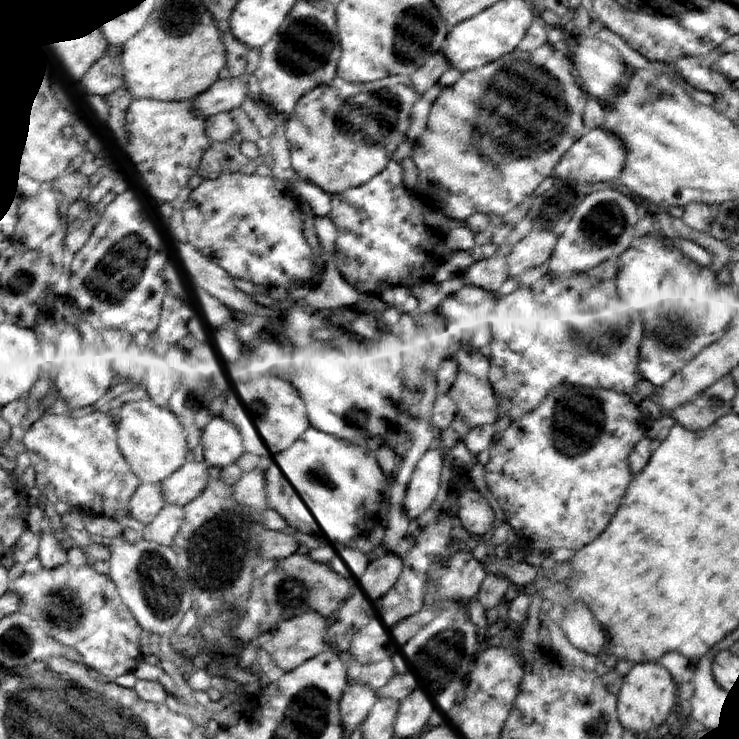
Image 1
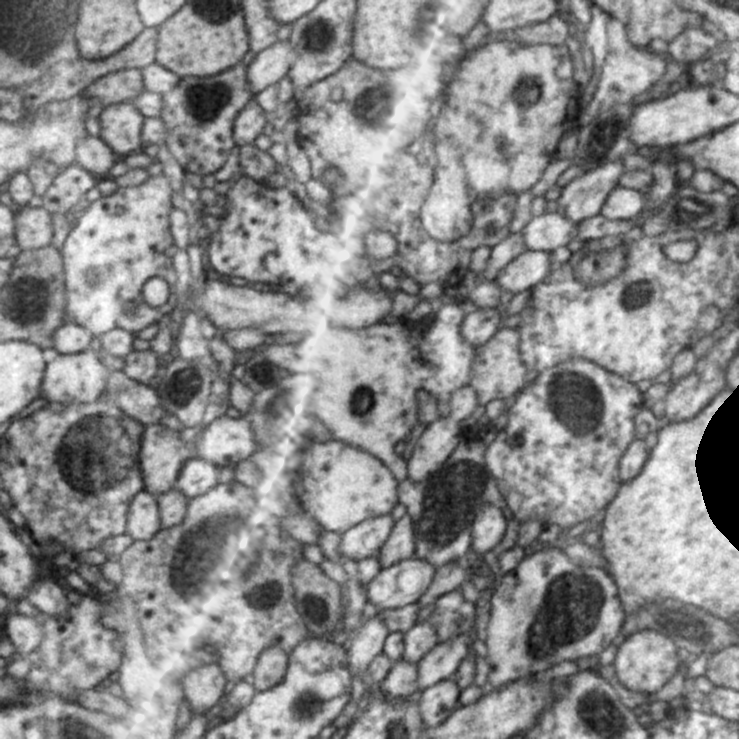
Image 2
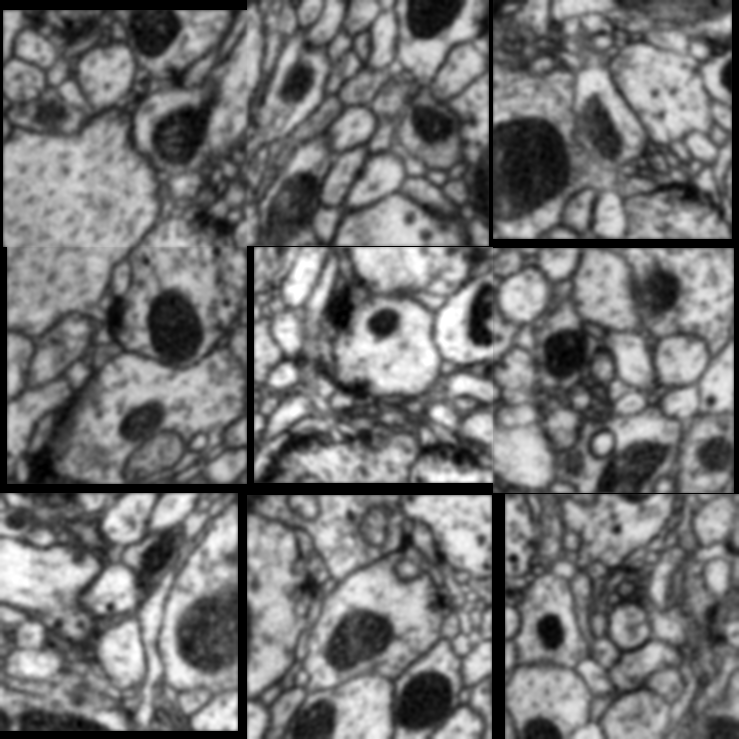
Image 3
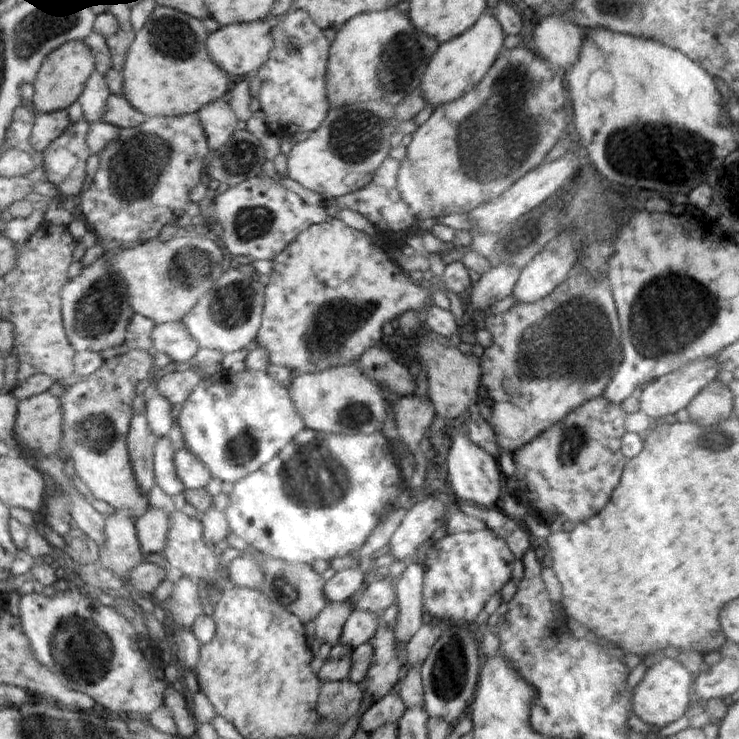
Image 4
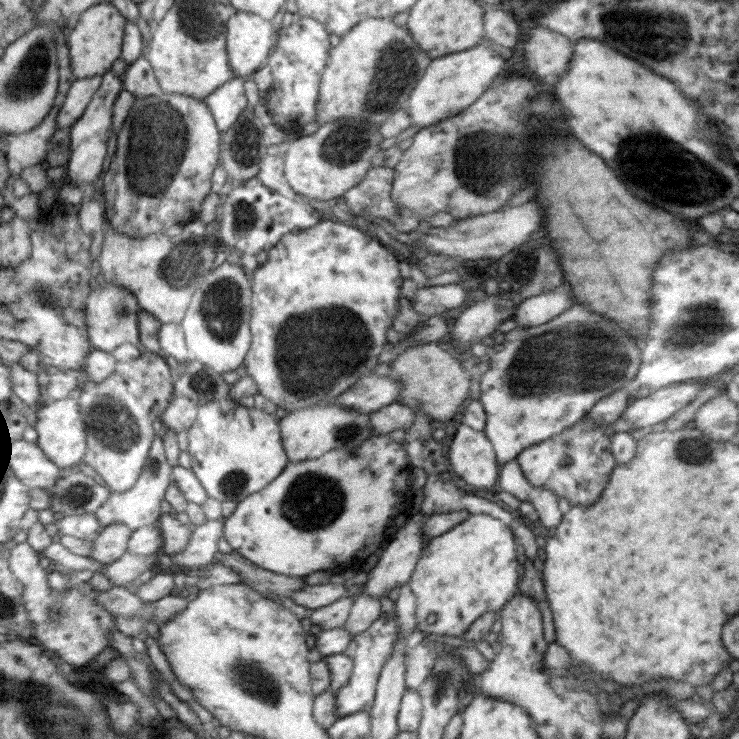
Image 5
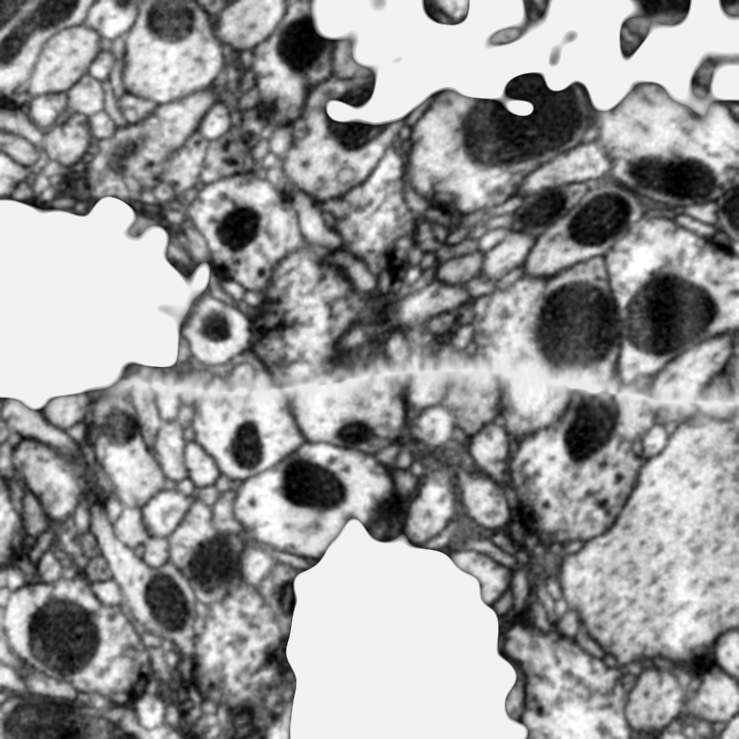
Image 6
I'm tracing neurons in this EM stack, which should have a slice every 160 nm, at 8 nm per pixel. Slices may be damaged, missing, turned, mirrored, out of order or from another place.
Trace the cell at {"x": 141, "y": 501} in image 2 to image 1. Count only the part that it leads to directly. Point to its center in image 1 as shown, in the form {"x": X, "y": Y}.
{"x": 145, "y": 506}

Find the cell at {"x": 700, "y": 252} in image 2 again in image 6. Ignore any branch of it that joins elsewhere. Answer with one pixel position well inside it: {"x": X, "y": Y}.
{"x": 543, "y": 339}

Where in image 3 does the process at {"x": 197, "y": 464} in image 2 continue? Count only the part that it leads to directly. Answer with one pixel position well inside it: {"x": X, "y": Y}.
{"x": 556, "y": 260}

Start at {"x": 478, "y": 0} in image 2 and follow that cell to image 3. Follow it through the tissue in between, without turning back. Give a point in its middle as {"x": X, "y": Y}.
{"x": 280, "y": 709}

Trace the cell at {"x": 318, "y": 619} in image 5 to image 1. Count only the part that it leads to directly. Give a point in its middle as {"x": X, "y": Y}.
{"x": 298, "y": 640}

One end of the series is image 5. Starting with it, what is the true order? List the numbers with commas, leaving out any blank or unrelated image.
5, 4, 6, 1, 3, 2

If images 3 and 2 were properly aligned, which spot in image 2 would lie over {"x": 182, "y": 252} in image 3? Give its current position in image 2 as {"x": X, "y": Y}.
{"x": 567, "y": 482}

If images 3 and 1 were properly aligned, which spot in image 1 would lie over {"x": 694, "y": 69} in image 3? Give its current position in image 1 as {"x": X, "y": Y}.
{"x": 56, "y": 647}

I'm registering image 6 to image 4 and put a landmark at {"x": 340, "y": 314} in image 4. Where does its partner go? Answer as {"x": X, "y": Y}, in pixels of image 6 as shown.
{"x": 319, "y": 342}

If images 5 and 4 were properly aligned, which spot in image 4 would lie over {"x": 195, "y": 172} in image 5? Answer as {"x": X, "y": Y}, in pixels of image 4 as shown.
{"x": 187, "y": 187}

